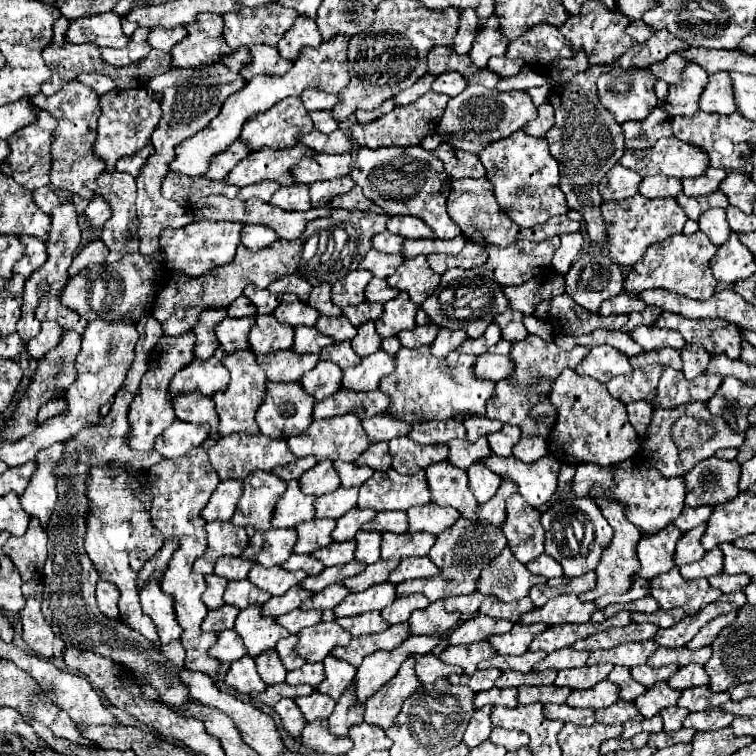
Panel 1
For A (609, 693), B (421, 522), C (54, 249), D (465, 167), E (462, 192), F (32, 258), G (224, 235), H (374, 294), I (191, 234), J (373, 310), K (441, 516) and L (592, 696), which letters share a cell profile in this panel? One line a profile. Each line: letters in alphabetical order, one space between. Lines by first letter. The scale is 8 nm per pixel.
A L
B K
C
D
E
F
G I
H
J

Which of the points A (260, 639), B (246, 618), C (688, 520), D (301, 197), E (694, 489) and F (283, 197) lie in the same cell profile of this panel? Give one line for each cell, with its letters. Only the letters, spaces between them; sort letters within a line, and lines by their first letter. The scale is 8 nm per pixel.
A B
C
D F
E

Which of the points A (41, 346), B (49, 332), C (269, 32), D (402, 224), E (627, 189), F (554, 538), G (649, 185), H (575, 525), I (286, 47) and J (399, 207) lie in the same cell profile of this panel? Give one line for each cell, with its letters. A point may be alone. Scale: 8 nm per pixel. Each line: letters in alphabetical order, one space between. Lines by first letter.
A B
C
D
E
F H
G
I
J

